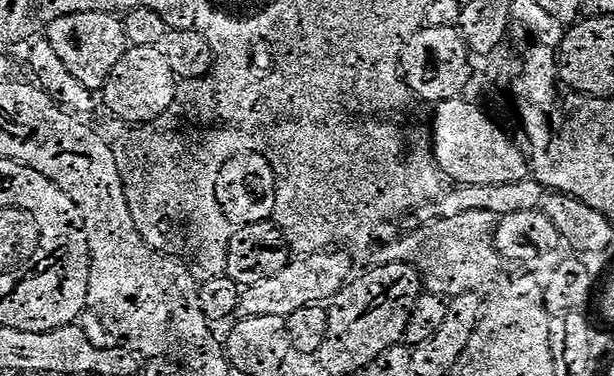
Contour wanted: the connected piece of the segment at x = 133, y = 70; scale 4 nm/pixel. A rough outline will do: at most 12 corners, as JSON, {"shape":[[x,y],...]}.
{"shape":[[130,46],[103,106],[126,124],[164,118],[179,89],[169,55]]}

